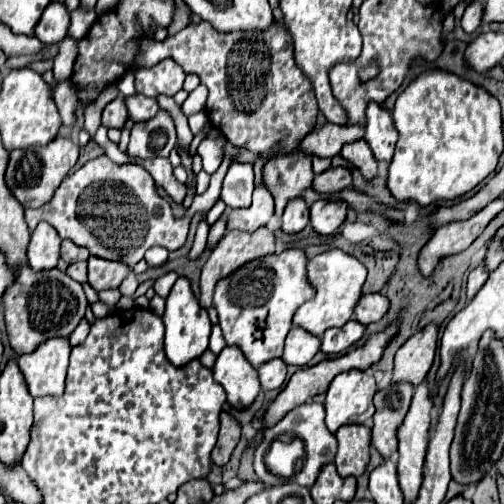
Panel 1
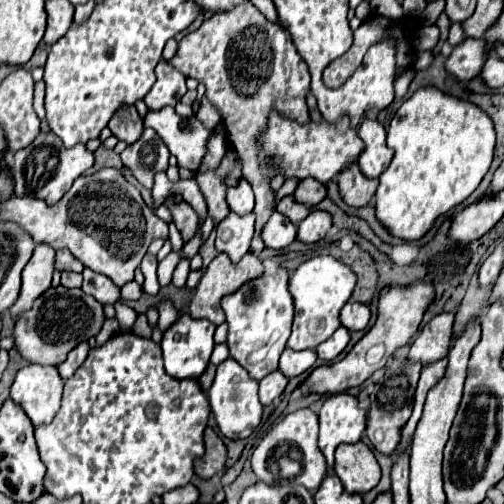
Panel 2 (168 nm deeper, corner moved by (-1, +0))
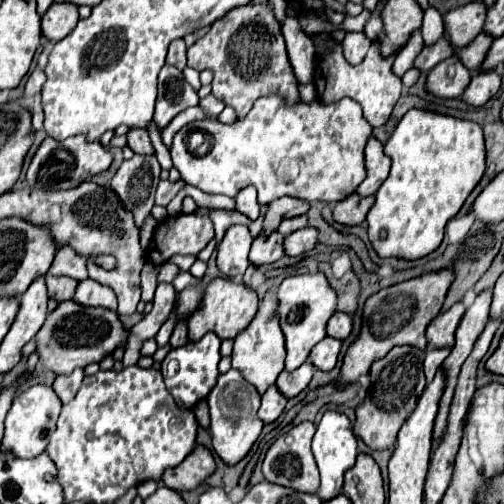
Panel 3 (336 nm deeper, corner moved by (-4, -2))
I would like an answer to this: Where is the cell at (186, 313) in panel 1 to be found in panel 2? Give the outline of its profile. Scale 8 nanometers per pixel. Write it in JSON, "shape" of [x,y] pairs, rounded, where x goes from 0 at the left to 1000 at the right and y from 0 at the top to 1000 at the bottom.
{"shape":[[[357,619],[349,639],[321,667],[321,698],[325,698],[325,730],[345,750],[393,750],[409,734],[417,718],[417,702],[425,690],[425,655],[429,647],[413,635],[389,635],[373,619]]]}

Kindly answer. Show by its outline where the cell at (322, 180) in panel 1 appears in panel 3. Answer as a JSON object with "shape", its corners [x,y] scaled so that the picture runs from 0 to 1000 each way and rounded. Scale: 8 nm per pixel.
{"shape":[[[562,389],[562,393],[554,393],[554,397],[534,401],[530,421],[526,421],[526,433],[522,433],[518,464],[534,468],[538,460],[546,460],[546,456],[554,452],[558,433],[581,433],[581,429],[605,425],[609,417],[613,417],[613,401],[601,401],[601,397],[593,397],[593,393]]]}

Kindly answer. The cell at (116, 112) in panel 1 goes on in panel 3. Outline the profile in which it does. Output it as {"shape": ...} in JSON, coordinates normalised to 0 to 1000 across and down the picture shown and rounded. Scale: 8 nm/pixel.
{"shape":[[[264,254],[252,262],[252,290],[268,302],[268,306],[284,306],[284,310],[296,310],[296,306],[308,306],[304,298],[304,286],[296,278],[296,266],[292,258],[280,258],[280,254]]]}

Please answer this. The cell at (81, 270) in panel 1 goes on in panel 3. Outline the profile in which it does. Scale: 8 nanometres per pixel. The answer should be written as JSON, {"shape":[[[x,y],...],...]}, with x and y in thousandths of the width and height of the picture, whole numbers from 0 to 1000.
{"shape":[[[89,548],[89,563],[93,563],[93,583],[101,595],[109,599],[125,599],[125,595],[141,595],[153,571],[153,560],[133,552],[133,548]]]}

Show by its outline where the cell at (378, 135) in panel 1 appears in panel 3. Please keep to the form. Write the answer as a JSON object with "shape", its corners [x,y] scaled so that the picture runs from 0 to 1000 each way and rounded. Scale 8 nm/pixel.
{"shape":[[[740,270],[724,290],[724,333],[728,349],[708,373],[708,385],[720,393],[744,385],[772,345],[772,313],[760,306],[760,286]]]}

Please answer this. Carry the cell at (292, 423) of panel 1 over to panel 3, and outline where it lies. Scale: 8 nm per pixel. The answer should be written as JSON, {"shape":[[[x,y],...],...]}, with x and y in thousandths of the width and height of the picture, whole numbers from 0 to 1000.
{"shape":[[[601,837],[585,849],[577,849],[565,865],[558,865],[526,901],[522,913],[522,944],[530,956],[558,960],[569,968],[581,968],[589,976],[613,976],[625,980],[633,968],[633,933],[617,897],[617,873],[625,861],[625,841]]]}

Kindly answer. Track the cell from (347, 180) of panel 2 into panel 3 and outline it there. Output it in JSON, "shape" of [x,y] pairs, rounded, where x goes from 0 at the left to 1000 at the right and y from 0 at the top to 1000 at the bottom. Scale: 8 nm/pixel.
{"shape":[[[696,385],[685,397],[677,397],[677,405],[661,409],[661,437],[681,448],[716,448],[732,413],[740,409],[740,397],[740,389],[716,393],[712,385]]]}

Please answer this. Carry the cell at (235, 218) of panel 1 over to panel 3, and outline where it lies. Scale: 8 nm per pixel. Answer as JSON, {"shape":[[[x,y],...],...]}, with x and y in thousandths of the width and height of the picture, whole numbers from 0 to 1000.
{"shape":[[[458,448],[435,492],[431,492],[431,532],[446,552],[482,548],[494,528],[494,492],[498,492],[502,468],[494,464],[490,448]]]}

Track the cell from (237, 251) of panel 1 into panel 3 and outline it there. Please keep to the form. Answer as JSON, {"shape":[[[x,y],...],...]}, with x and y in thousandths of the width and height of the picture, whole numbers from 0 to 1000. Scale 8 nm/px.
{"shape":[[[427,552],[411,571],[403,587],[403,607],[383,619],[383,627],[371,639],[375,651],[375,675],[399,675],[411,659],[427,659],[438,675],[466,675],[474,659],[490,651],[490,643],[502,635],[506,615],[514,611],[514,595],[506,575],[494,575],[482,567],[478,556],[466,552]]]}

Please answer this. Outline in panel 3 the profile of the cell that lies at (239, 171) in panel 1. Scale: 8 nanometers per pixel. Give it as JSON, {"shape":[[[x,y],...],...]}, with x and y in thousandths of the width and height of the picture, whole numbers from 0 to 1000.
{"shape":[[[490,369],[486,377],[474,381],[470,397],[470,417],[478,425],[486,425],[494,437],[510,437],[514,433],[514,405],[510,405],[510,381],[502,369]]]}

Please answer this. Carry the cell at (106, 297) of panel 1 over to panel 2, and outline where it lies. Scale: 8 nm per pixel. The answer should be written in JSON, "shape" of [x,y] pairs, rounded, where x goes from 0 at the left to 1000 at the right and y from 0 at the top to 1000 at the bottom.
{"shape":[[[238,593],[226,603],[230,629],[240,649],[260,651],[270,637],[270,619],[248,605]]]}

